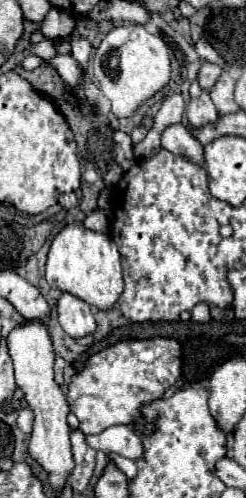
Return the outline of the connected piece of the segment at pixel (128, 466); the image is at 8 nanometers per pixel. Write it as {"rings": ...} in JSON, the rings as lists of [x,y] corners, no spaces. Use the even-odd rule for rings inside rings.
{"rings":[[[107,453],[107,459],[109,459],[111,463],[115,463],[127,477],[133,477],[133,473],[137,473],[137,465],[135,465],[135,461],[131,461],[131,459],[125,459],[125,457],[117,455],[117,453]]]}

